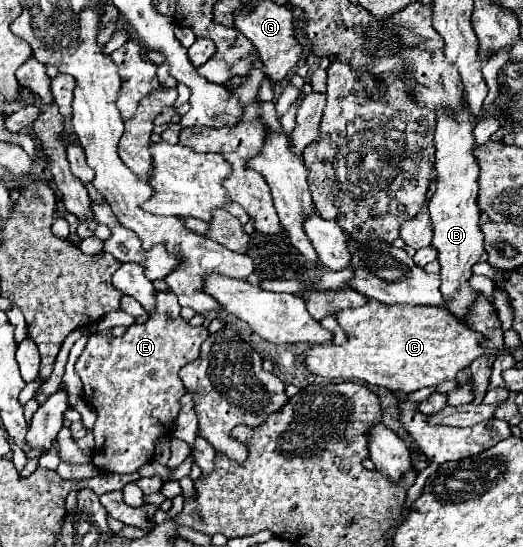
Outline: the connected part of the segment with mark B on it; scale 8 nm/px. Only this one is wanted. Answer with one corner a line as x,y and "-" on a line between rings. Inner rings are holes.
442,110
436,118
436,192
430,200
430,220
432,220
432,246
438,252
440,262
440,292
446,298
444,308
458,316
458,320
466,322
466,310
474,304
474,290
468,286
468,278
472,276
472,266
484,254
482,232
480,232
480,208
476,204
478,194
478,162
474,158
474,124
472,122
456,122
452,112

